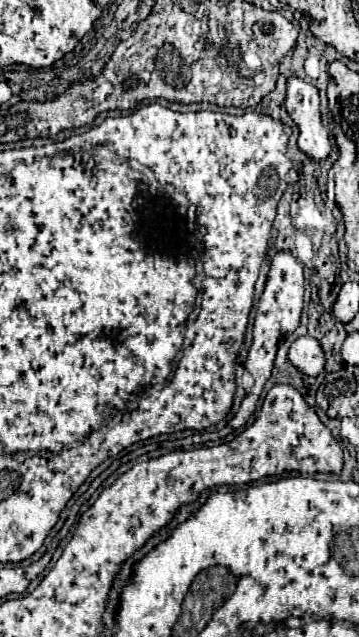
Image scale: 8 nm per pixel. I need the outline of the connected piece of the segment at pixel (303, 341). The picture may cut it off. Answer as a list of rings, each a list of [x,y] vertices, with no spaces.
[[[299,337],[289,349],[289,361],[305,375],[319,375],[325,367],[325,357],[321,343],[313,337]]]

